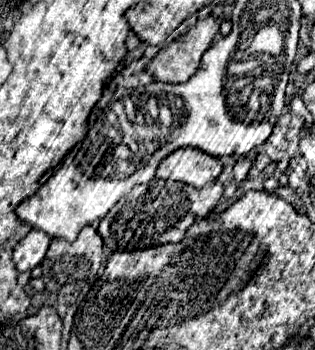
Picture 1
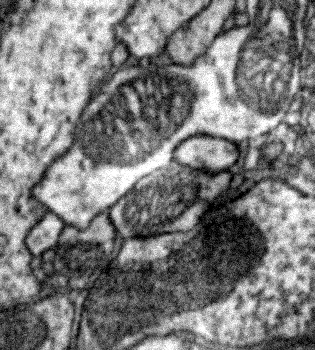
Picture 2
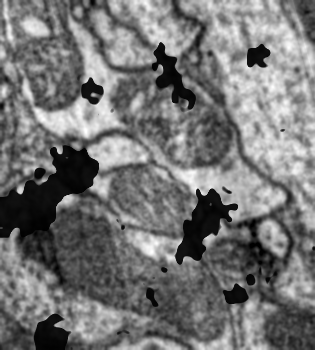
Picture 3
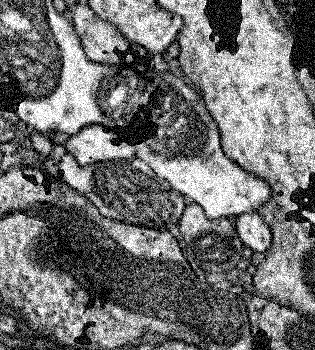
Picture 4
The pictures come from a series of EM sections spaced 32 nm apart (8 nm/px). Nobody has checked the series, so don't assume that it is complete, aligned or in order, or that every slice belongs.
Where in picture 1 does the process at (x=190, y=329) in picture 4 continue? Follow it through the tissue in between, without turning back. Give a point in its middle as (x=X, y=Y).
(x=240, y=284)

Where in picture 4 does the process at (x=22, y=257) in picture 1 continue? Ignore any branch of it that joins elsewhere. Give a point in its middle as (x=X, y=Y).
(x=252, y=230)

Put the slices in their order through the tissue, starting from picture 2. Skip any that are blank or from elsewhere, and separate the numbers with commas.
2, 1, 3, 4

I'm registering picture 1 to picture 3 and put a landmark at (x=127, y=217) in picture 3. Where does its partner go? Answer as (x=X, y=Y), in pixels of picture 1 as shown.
(x=175, y=232)

